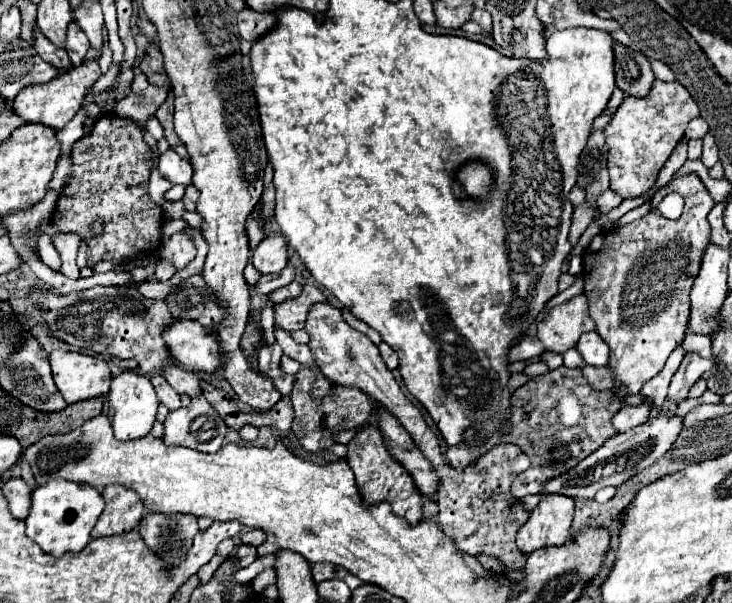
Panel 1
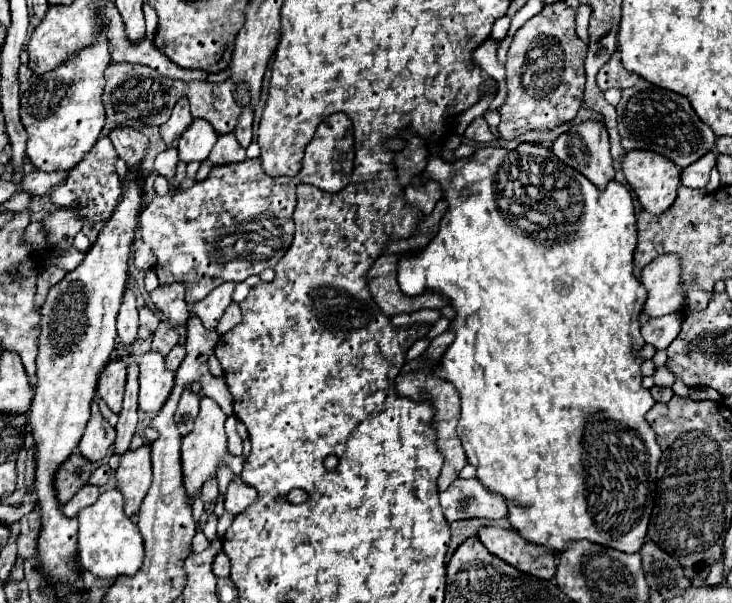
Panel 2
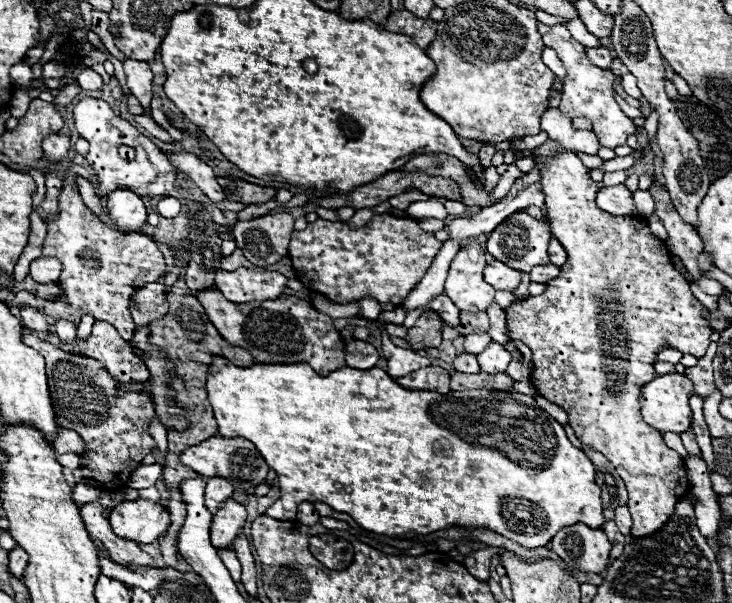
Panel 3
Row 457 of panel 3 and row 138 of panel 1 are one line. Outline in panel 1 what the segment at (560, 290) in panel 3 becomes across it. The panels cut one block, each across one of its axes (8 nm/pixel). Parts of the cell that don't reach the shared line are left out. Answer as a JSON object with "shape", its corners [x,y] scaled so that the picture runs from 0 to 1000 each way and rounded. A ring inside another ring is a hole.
{"shape":[[[893,133],[888,156],[877,163],[855,159],[831,209],[825,212],[831,242],[833,315],[847,322],[850,328],[872,328],[883,315],[888,315],[899,292],[899,282],[915,259],[923,235],[934,226],[943,196],[951,192],[956,192],[956,186],[948,163],[923,133]]]}

